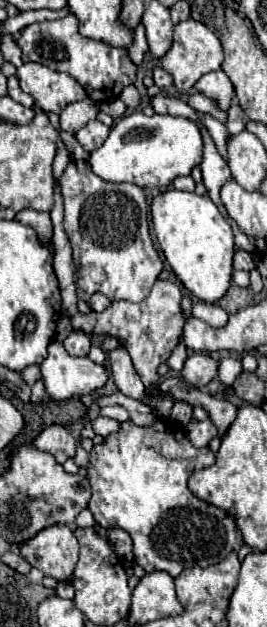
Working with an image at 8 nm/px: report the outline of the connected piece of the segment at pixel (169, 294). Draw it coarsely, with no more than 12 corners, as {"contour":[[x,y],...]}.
{"contour":[[156,280],[138,304],[78,314],[74,330],[108,334],[158,396],[158,364],[180,342],[180,286]]}

